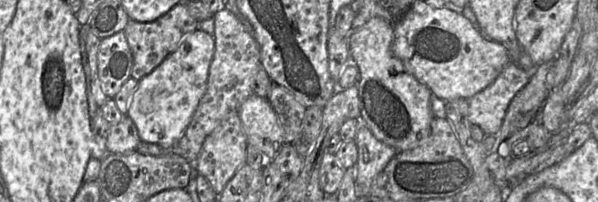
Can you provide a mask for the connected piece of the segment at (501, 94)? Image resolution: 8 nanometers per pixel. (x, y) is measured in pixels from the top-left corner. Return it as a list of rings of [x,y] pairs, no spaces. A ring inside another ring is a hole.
[[[510,61],[488,87],[469,98],[470,123],[478,125],[486,135],[497,134],[510,102],[528,84],[531,73]]]

